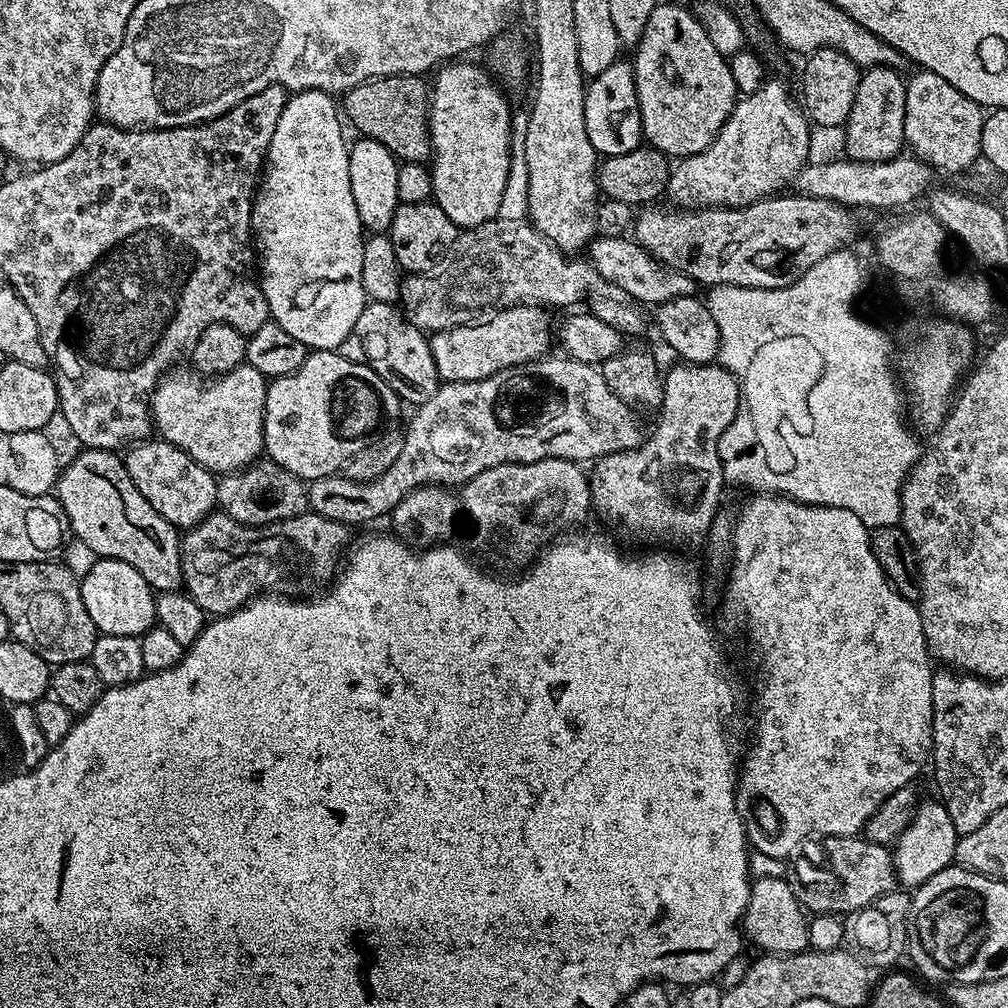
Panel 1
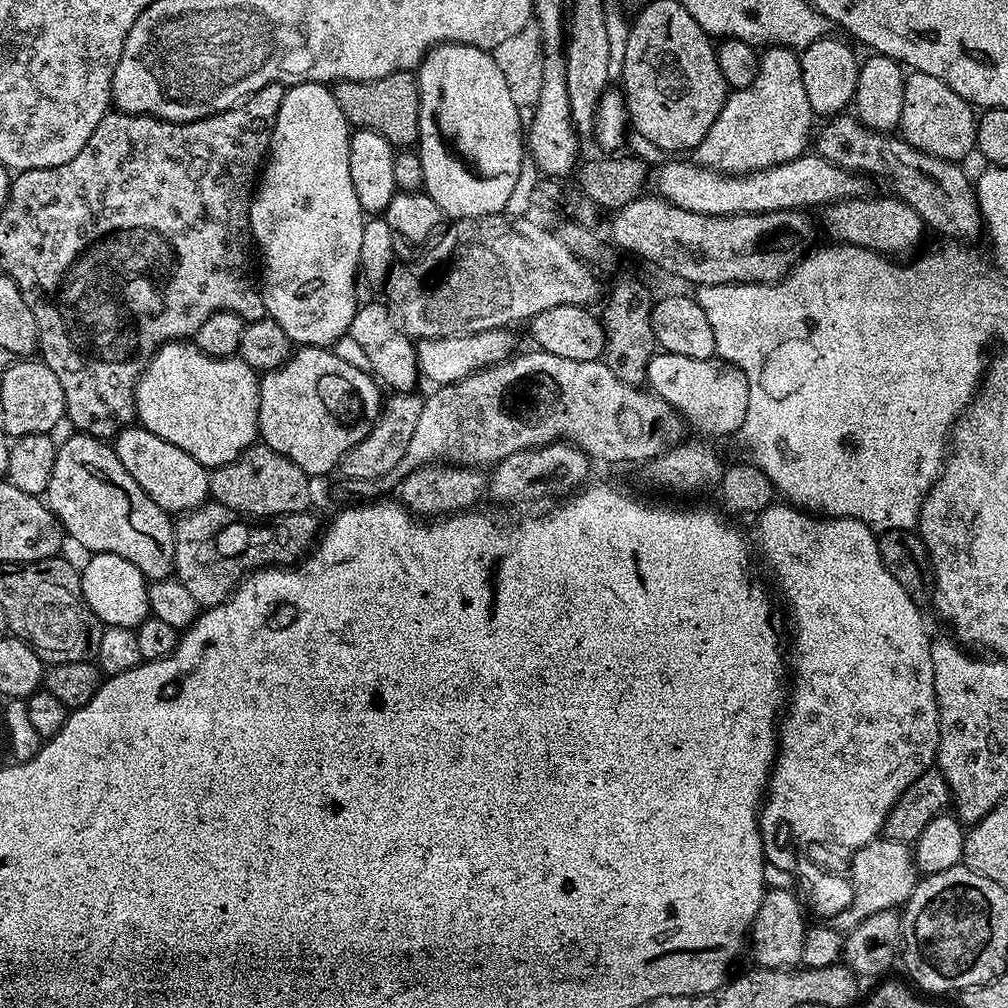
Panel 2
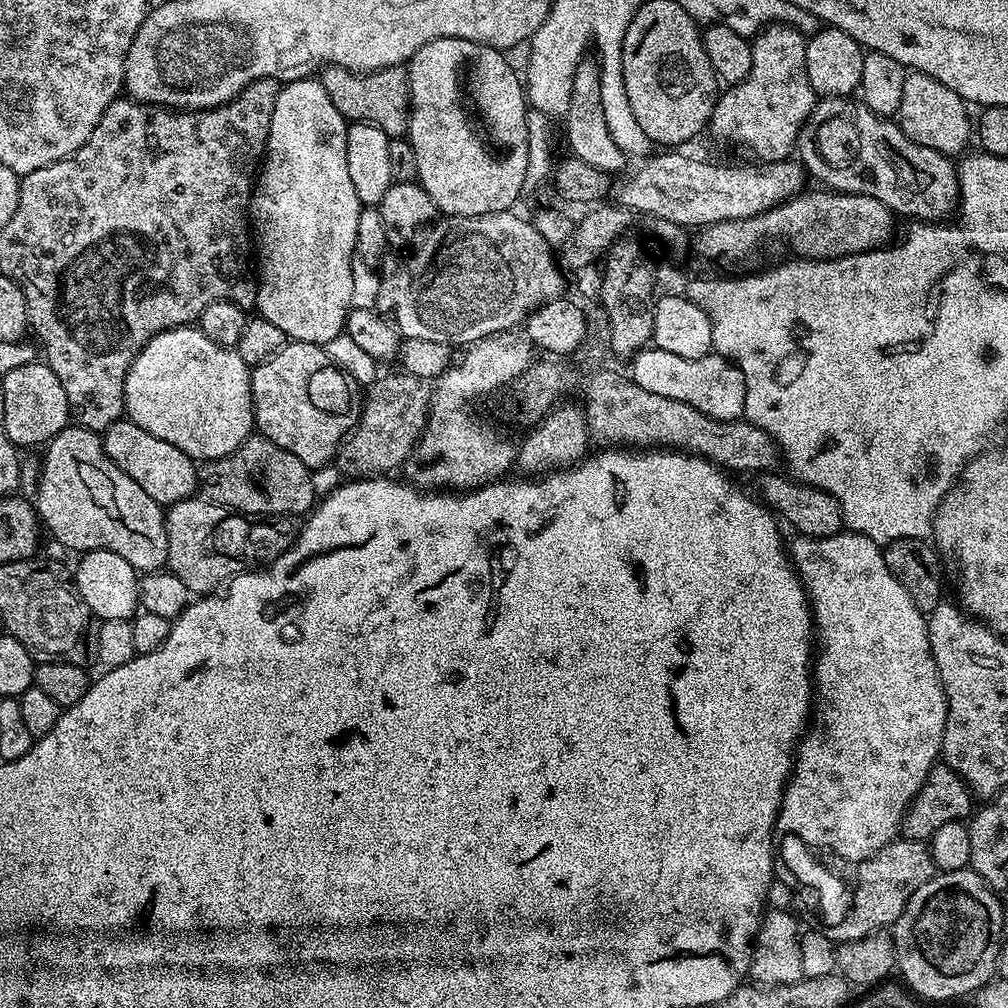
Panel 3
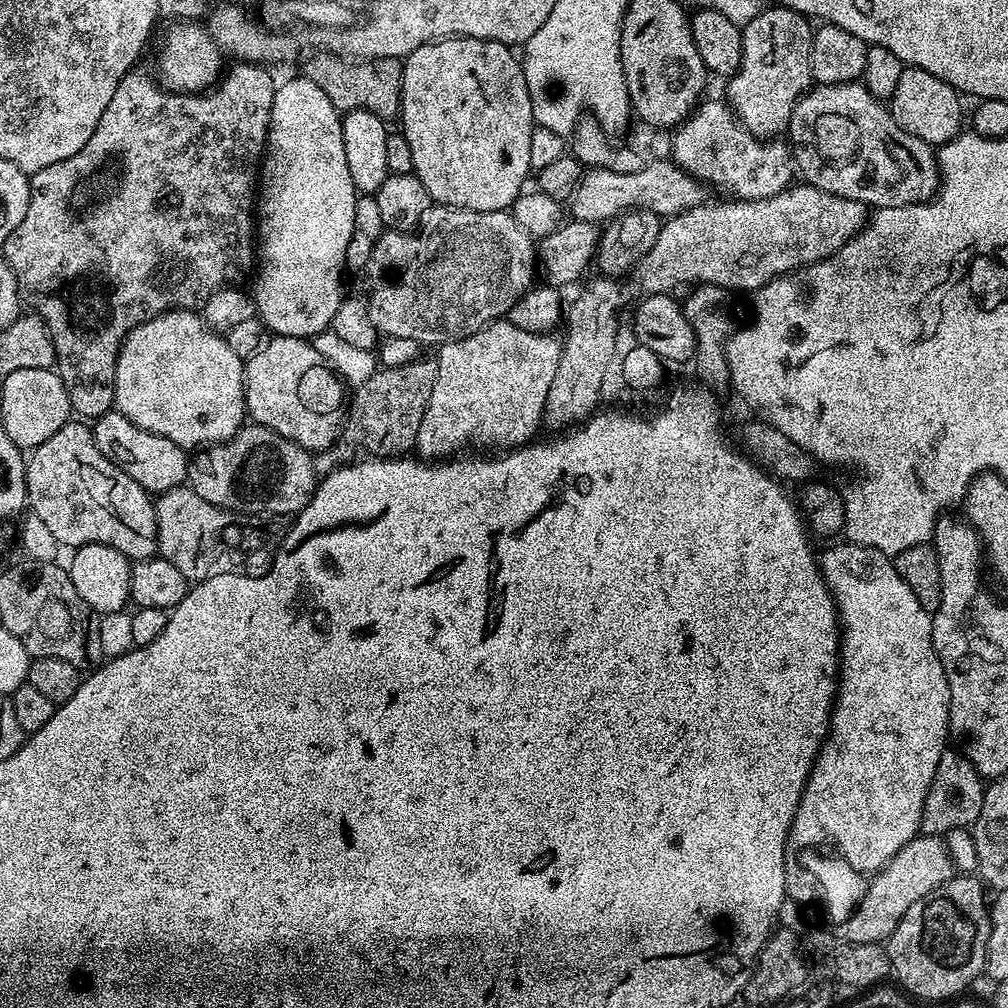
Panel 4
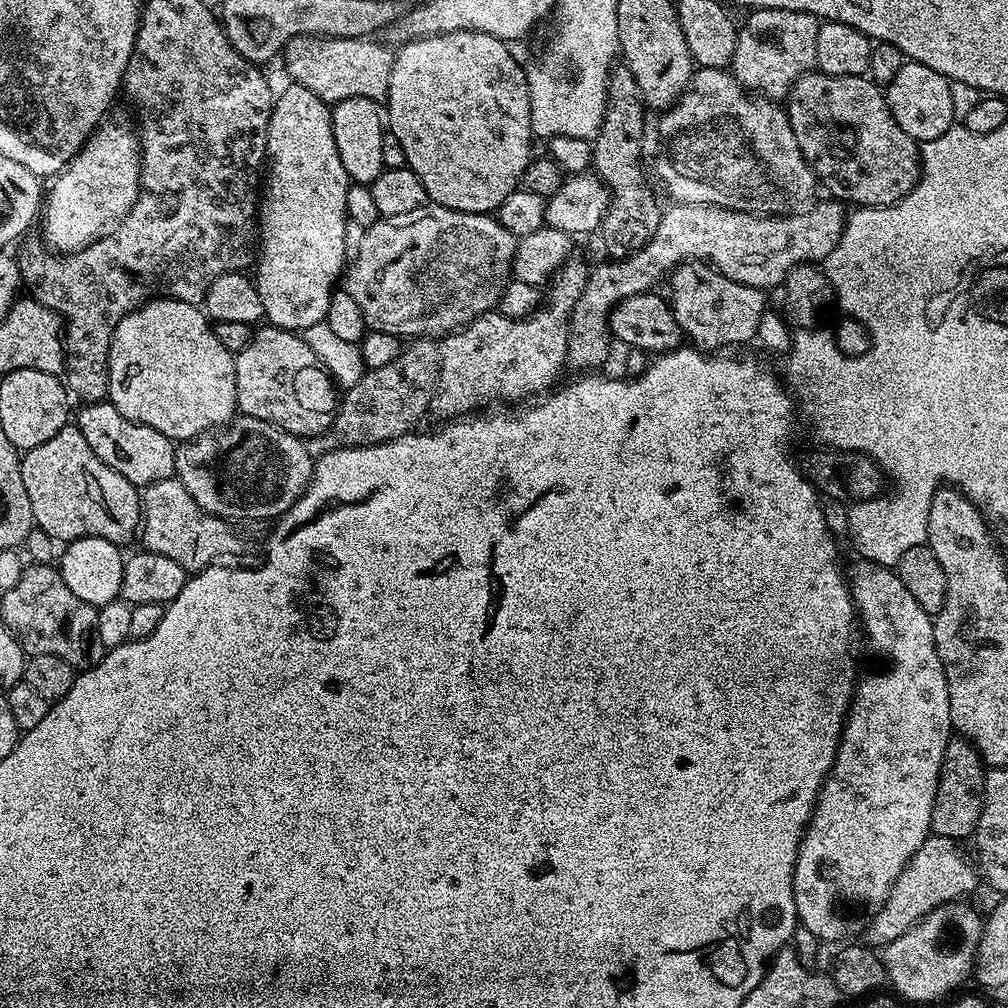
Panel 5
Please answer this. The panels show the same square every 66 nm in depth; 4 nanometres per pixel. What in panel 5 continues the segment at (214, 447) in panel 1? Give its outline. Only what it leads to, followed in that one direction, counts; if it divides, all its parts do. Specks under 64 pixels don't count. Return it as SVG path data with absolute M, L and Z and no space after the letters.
M153 298L147 304L143 304L141 308L134 309L126 318L122 318L122 322L114 330L110 354L108 355L107 399L116 407L118 414L130 418L130 422L150 426L154 430L158 430L158 434L166 434L166 438L170 438L174 442L193 440L202 432L211 432L227 424L229 420L237 415L236 358L233 353L226 350L226 346L222 346L222 342L218 342L213 325L197 305L187 304L184 300Z

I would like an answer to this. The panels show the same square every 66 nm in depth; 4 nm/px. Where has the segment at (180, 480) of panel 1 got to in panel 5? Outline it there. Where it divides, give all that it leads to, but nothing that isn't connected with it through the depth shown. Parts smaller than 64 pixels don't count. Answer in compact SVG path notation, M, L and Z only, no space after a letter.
M101 402L81 407L81 412L74 416L75 427L80 429L82 438L86 438L90 450L106 466L118 470L122 478L131 484L147 486L154 482L173 479L176 475L177 445L166 434L158 434L150 426L130 422L111 402Z

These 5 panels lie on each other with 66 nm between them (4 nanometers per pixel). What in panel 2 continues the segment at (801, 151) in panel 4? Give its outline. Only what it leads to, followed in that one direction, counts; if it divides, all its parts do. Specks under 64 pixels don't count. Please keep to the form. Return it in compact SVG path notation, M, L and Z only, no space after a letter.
M852 114L833 116L825 124L828 125L821 130L820 137L819 132L815 137L814 148L816 144L815 151L831 164L869 177L881 172L892 183L891 191L910 205L931 231L933 228L936 232L945 232L956 242L972 242L979 232L981 235L982 217L976 189L959 163L919 152L899 135L874 132Z

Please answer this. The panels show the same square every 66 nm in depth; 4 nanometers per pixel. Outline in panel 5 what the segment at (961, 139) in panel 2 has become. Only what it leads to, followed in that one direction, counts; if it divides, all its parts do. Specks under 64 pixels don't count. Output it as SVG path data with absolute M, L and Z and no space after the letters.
M908 60L894 74L894 78L886 85L888 105L894 114L894 122L910 134L917 142L942 138L946 130L954 126L952 120L956 116L956 100L952 97L954 85L946 79L938 70L930 70L930 66L922 66L917 60Z

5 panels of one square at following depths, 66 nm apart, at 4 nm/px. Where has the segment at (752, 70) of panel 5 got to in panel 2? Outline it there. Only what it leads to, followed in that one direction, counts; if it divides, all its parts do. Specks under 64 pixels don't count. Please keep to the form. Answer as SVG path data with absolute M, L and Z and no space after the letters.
M765 47L760 58L758 78L754 78L750 86L735 89L724 101L718 118L714 118L714 126L710 126L706 138L694 149L695 163L701 164L703 168L712 168L715 172L722 172L725 176L746 176L750 172L761 172L785 164L805 155L807 148L804 147L807 144L809 147L810 137L813 135L812 120L814 121L814 113L810 98L806 96L806 85L802 82L799 55L791 48Z

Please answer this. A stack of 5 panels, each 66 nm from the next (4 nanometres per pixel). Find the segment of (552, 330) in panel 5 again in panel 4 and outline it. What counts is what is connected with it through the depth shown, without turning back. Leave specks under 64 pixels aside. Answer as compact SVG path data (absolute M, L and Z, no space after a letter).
M503 318L466 338L439 345L437 352L440 353L434 356L434 390L430 390L422 426L418 426L415 455L425 462L443 462L465 450L511 450L529 443L535 437L532 435L542 428L550 382L554 382L554 374L558 374L562 344L554 337L546 332L520 330Z

